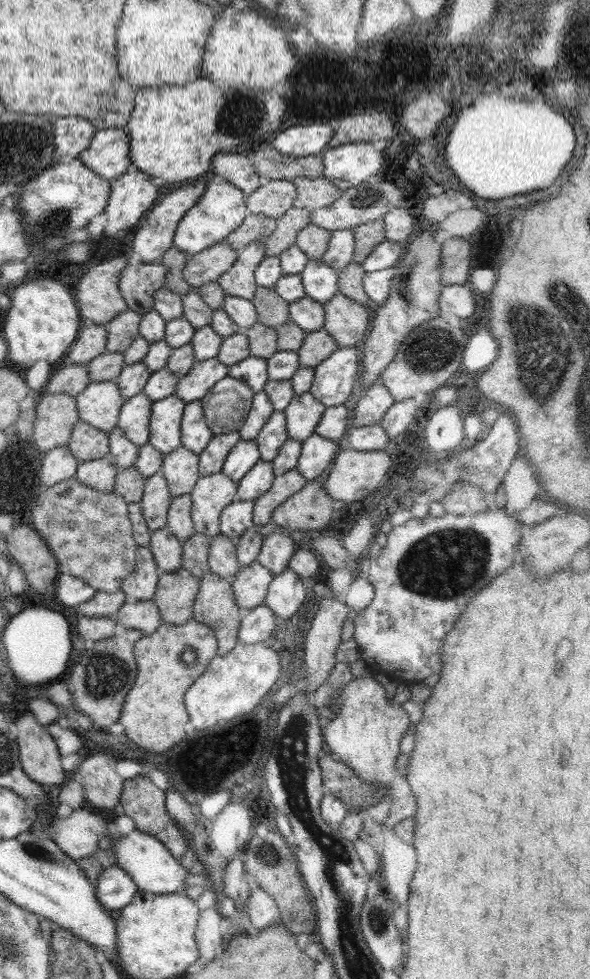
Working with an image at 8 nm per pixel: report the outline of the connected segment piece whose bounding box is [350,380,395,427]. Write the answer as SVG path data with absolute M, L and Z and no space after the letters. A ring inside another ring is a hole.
M380 380L373 382L354 408L350 427L370 426L380 422L386 411L395 404L393 396Z

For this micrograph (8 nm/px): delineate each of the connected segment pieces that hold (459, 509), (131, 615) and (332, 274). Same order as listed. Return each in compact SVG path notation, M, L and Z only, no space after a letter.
M466 482L454 484L454 490L450 492L450 496L441 502L446 512L460 515L484 512L489 509L491 503L484 500L482 489L471 484L466 486L466 484Z
M129 599L120 607L116 618L116 622L125 628L140 630L148 635L163 623L159 608L152 599Z
M309 260L299 274L306 296L316 302L328 302L338 291L338 273L321 260Z

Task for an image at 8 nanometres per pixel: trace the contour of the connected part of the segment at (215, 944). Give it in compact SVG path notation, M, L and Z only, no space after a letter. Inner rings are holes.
M208 908L199 914L195 939L200 952L200 960L204 963L213 961L224 949L225 942L222 940L222 916L216 908Z

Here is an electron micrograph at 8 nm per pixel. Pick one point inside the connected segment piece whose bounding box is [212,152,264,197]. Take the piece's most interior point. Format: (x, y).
(237, 169)

